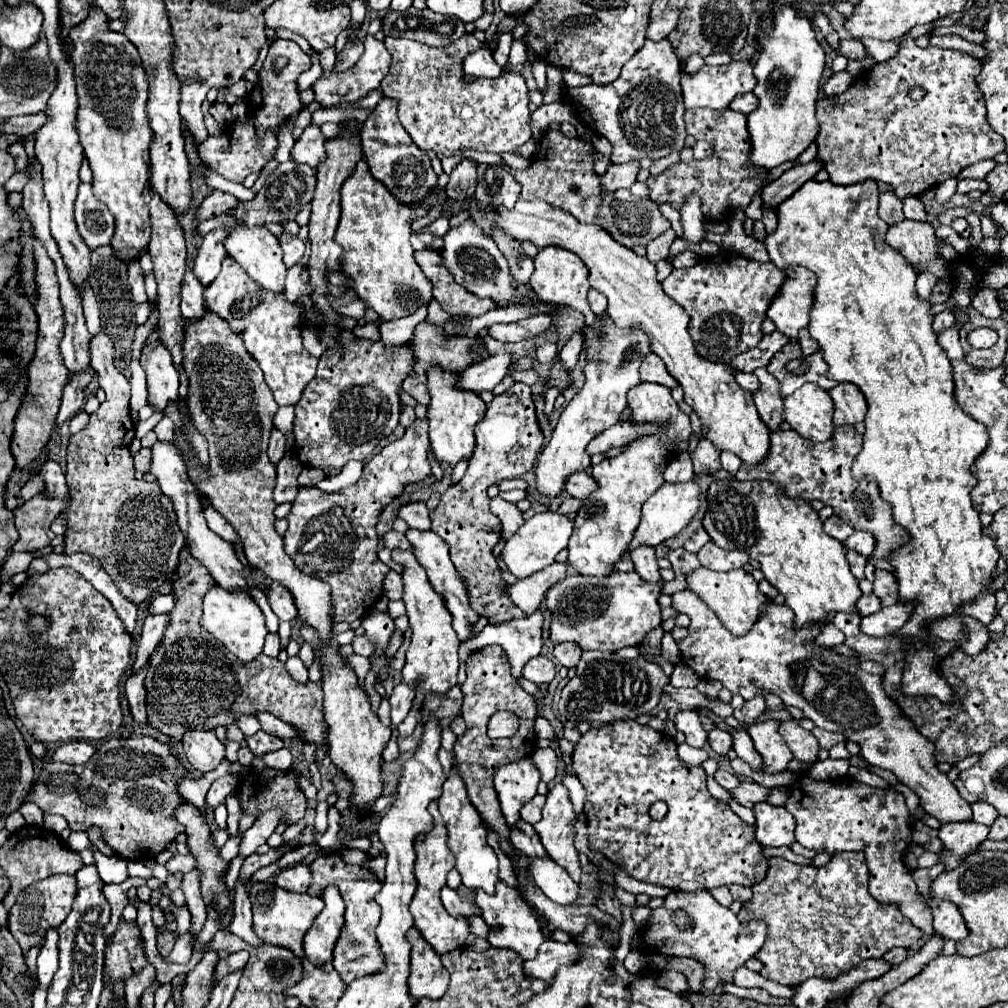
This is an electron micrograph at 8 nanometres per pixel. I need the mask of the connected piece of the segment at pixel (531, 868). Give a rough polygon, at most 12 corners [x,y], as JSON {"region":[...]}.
{"region":[[548,857],[528,873],[542,893],[560,905],[578,899],[578,885]]}

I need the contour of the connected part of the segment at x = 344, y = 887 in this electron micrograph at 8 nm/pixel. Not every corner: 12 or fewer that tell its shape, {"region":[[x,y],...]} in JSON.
{"region":[[338,849],[310,863],[310,891],[340,889],[344,925],[332,964],[342,981],[380,971],[382,883]]}

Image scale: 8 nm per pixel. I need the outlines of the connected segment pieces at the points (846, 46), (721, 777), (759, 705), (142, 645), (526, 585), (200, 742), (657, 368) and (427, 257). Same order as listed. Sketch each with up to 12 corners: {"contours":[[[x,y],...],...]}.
{"contours":[[[840,39],[836,53],[846,59],[860,59],[866,69],[874,61],[858,39]],[[722,769],[714,773],[724,789],[732,791],[738,787],[740,779]],[[764,697],[746,701],[734,709],[734,717],[752,725],[766,711]],[[168,615],[144,619],[132,675],[146,665],[150,653],[162,641]],[[552,563],[502,591],[526,615],[540,609],[544,593],[566,577]],[[188,731],[186,761],[200,773],[214,771],[224,745],[212,731]],[[654,353],[642,359],[640,379],[674,389],[678,383]],[[430,249],[414,259],[430,279],[432,295],[446,313],[478,317],[494,301],[464,291]]]}

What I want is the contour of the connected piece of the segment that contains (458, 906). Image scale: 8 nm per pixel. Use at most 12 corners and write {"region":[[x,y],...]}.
{"region":[[442,887],[442,903],[454,917],[478,913],[474,893],[460,897],[458,891]]}

